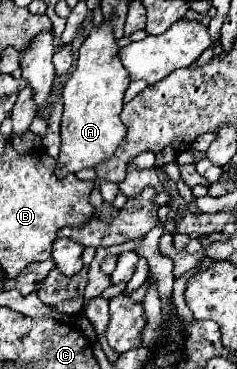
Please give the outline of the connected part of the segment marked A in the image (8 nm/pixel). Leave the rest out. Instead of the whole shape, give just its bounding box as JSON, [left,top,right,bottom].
[56,23,130,177]

